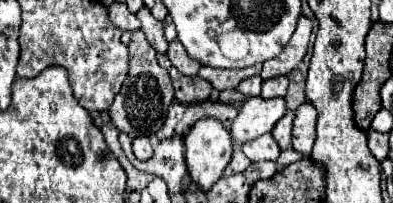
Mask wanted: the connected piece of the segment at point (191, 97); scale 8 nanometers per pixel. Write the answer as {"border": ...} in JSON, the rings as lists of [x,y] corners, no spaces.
{"border":[[[157,53],[157,61],[161,67],[167,67],[167,71],[171,73],[171,79],[173,79],[173,89],[175,89],[175,99],[179,103],[199,103],[199,101],[205,101],[209,99],[209,93],[211,93],[211,83],[201,79],[201,77],[189,77],[189,75],[183,75],[179,73],[167,55],[163,53]]]}

